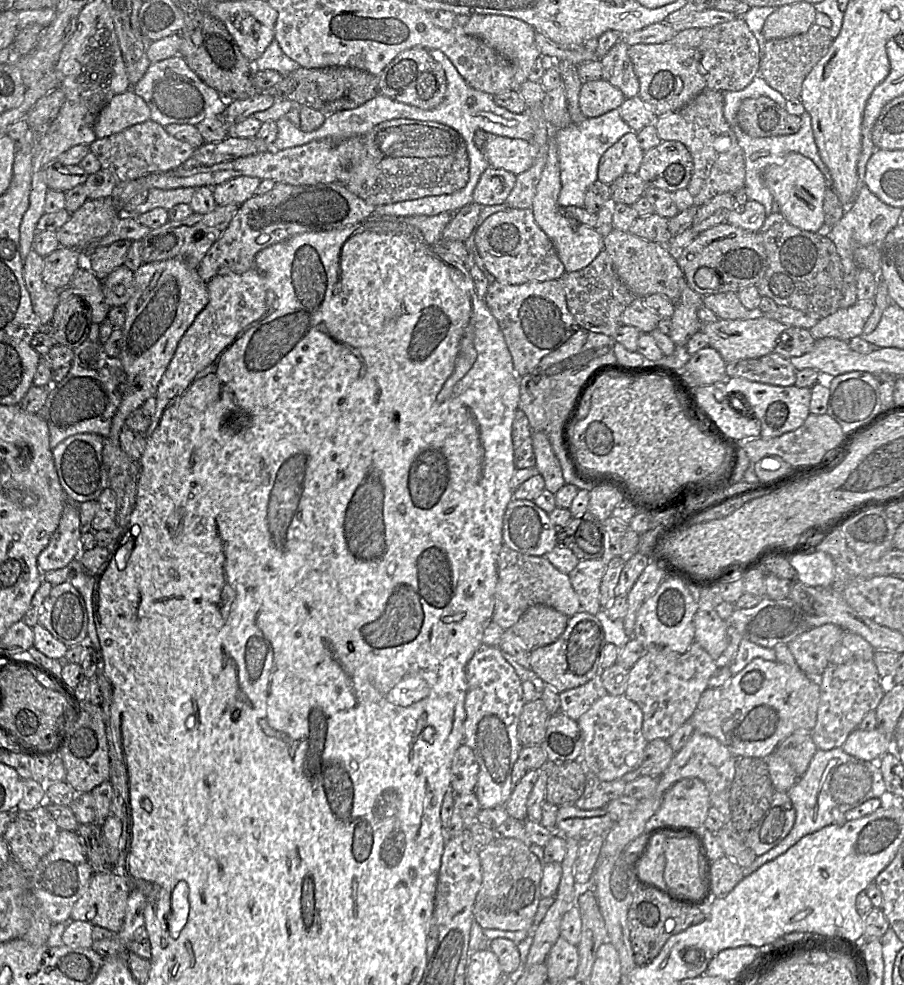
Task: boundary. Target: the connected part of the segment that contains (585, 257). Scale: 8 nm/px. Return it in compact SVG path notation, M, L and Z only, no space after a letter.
M549 129L549 144L547 161L537 185L531 211L537 225L545 232L554 245L557 255L564 265L565 272L579 271L588 266L604 249L603 236L595 228L581 224L574 219L568 219L561 213L558 197L561 191L558 147Z

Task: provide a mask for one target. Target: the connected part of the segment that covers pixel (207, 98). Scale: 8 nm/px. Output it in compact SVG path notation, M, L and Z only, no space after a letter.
M179 54L151 63L132 91L143 98L150 108L150 119L163 127L169 124L197 125L210 117L220 117L227 107L226 99L206 85Z

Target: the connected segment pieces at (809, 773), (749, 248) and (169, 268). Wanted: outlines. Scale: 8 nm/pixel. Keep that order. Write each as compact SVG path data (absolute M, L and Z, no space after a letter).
M843 748L827 751L817 749L806 772L787 792L795 809L795 822L792 829L775 847L757 856L750 866L743 868L743 876L750 875L766 862L782 855L803 836L830 824L844 824L846 812L870 799L880 799L885 791L885 783L877 762L853 757Z
M726 222L700 232L689 245L676 253L676 260L689 288L700 293L714 290L696 285L694 275L700 267L709 267L717 272L715 278L720 278L720 287L717 288L719 293L738 293L748 286L756 286L767 268L767 255L759 232L744 230Z
M175 258L175 259L169 259L169 260L164 260L164 261L159 261L159 262L151 262L151 263L146 263L142 264L135 272L134 272L134 288L133 288L133 294L129 301L125 304L125 307L127 309L127 316L126 316L126 321L124 323L124 327L122 328L123 330L123 345L121 349L121 354L119 356L119 359L121 360L123 367L126 372L126 384L125 384L125 391L123 393L122 401L116 411L116 414L114 415L112 419L112 424L111 424L111 429L110 429L110 434L108 435L107 438L104 440L104 446L102 450L102 459L104 466L106 468L106 471L108 473L109 468L117 468L120 470L124 470L127 473L132 473L136 476L137 478L137 486L138 486L138 473L139 473L139 462L133 461L121 448L120 446L120 433L125 424L125 421L127 417L136 409L140 408L144 402L149 399L152 396L156 396L157 390L159 383L167 370L167 367L169 366L170 361L172 360L177 346L181 340L181 338L184 336L188 328L192 325L194 322L196 316L207 306L209 302L209 292L207 288L207 283L204 282L201 277L198 274L198 271L196 268L191 267L188 265L184 260Z

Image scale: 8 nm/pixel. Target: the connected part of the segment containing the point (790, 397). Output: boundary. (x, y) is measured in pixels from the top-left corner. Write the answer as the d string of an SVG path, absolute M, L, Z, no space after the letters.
M728 377L726 385L728 393L731 394L731 400L741 401L747 412L760 420L762 438L778 437L793 431L800 427L810 414L811 388L771 385L750 381L743 377Z

